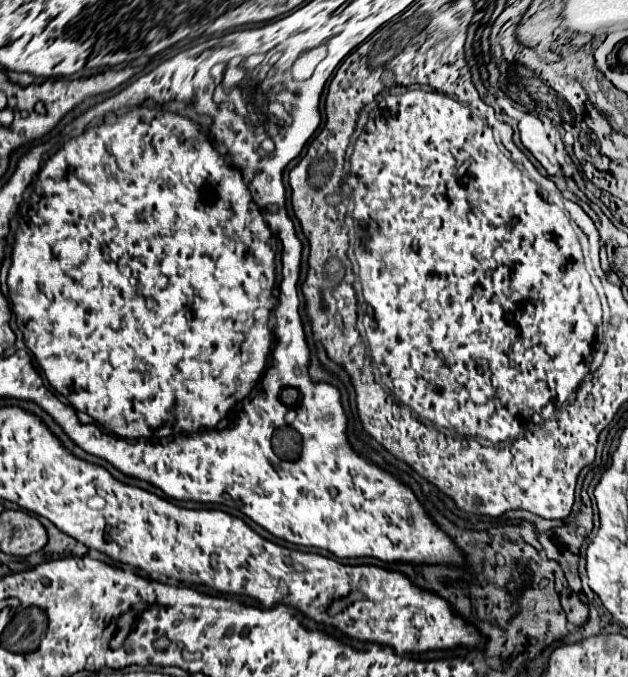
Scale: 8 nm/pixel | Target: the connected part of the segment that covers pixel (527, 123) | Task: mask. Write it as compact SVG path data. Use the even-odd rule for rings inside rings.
M525 114L519 122L521 142L523 146L543 164L549 176L561 174L561 164L555 158L555 146L549 140L547 130L543 128L543 122L534 114Z

